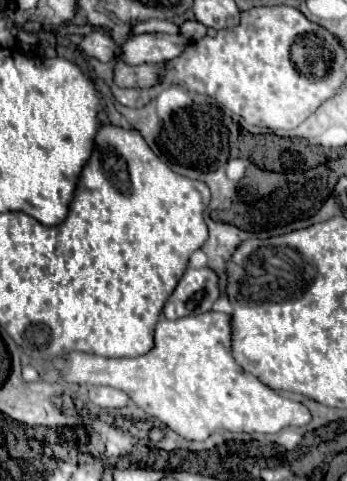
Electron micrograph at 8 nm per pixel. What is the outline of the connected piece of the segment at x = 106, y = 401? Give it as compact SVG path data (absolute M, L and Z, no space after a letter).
M91 386L89 398L93 404L97 404L101 408L123 408L129 404L129 396L111 386Z

